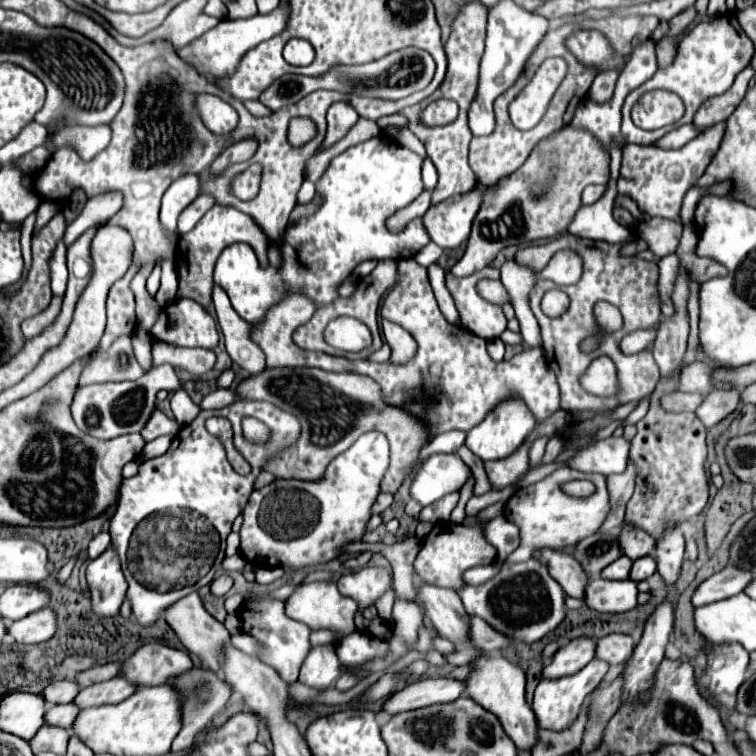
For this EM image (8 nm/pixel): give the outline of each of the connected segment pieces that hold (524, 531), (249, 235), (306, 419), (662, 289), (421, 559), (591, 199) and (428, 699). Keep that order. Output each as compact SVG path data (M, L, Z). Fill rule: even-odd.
M559 467L557 471L547 475L543 481L533 483L525 489L517 489L513 493L513 497L507 501L505 517L511 523L515 523L521 531L521 543L507 561L509 563L527 561L527 559L531 559L533 551L537 551L541 547L563 549L563 547L575 545L579 539L595 535L601 529L609 511L611 511L611 503L609 503L609 491L607 491L607 477L579 473L569 467ZM573 479L593 481L597 491L591 497L571 497L561 489L561 485L567 481L573 481Z
M227 205L211 207L203 215L203 219L197 223L195 229L191 229L189 233L179 237L179 245L177 245L177 253L175 253L175 267L177 267L177 275L179 275L179 287L177 287L175 299L191 297L197 303L201 303L203 307L209 307L211 305L211 293L213 293L215 261L221 255L221 251L225 249L225 245L239 243L239 241L255 245L255 251L259 255L261 265L263 267L269 265L269 259L267 259L269 237L263 235L261 227L251 217L247 217L245 213L237 211L235 207L227 207Z
M273 367L243 379L237 385L237 391L247 401L277 403L277 407L295 411L299 417L303 425L299 443L287 449L283 455L271 459L267 465L267 469L281 479L317 481L323 477L329 461L349 449L363 433L381 431L391 443L391 465L381 483L381 491L395 493L413 473L413 467L419 463L421 449L427 447L427 439L431 439L427 433L427 423L415 419L403 407L389 405L381 395L381 387L371 377L359 373L331 373L313 367Z
M667 255L661 257L659 261L659 283L657 283L657 291L661 293L659 301L661 301L661 315L669 317L673 315L673 303L671 303L671 291L673 291L673 283L675 283L675 275L679 273L679 265L677 265L677 255Z
M437 523L435 529L423 539L421 551L415 559L415 573L421 581L437 587L447 587L453 591L463 589L463 573L477 565L491 565L497 557L497 551L493 545L487 543L483 531L479 527L465 527L455 523Z
M591 185L591 187L585 187L583 191L583 205L593 205L595 201L599 201L605 193L605 185Z
M445 677L423 679L403 687L401 691L395 691L383 703L383 711L389 715L397 715L401 711L419 709L433 703L449 703L449 701L455 701L463 689L465 689L463 681L445 679Z

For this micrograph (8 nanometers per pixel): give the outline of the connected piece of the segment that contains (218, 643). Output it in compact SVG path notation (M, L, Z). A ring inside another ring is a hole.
M197 591L179 599L177 603L169 605L163 611L163 617L169 623L169 627L175 631L175 635L181 639L181 643L187 647L187 651L195 653L203 661L205 667L209 667L213 671L219 671L219 651L229 641L231 635L229 635L229 631L225 629L223 623L219 623L215 617L211 617L207 613L207 609L203 607L203 601L201 601Z

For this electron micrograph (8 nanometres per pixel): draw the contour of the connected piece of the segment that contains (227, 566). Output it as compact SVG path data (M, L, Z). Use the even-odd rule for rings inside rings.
M233 555L233 557L223 559L221 567L223 567L225 571L241 571L241 569L245 567L245 559L243 559L241 555Z

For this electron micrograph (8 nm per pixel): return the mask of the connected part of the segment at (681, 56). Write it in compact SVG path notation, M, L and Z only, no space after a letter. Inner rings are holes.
M721 15L721 17L715 17L713 21L701 21L701 23L697 23L679 41L679 51L677 51L677 57L675 57L673 65L671 67L665 67L665 69L657 69L657 73L649 81L645 81L641 87L633 89L627 95L627 99L623 103L623 109L621 109L621 113L623 113L623 119L621 119L621 135L623 135L623 141L625 143L651 145L655 139L663 137L671 129L675 129L675 127L679 127L683 123L691 123L695 111L701 107L701 103L705 99L715 97L715 95L721 95L721 93L725 93L733 85L737 73L741 73L749 65L753 53L755 53L753 43L743 33L743 29L739 27L735 15ZM651 89L667 89L667 91L677 93L683 99L683 103L685 103L685 115L681 117L681 123L667 125L667 127L657 129L657 131L643 131L643 129L639 129L639 127L633 125L633 121L629 117L631 107L637 103L637 99L645 91L651 91Z

